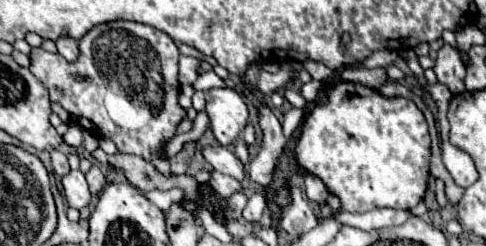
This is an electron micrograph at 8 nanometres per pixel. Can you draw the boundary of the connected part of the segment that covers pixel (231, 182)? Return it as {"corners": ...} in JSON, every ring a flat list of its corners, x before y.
{"corners":[[211,170,211,178,207,182,207,186,211,188,213,194,217,194,219,198,229,198,235,190,241,190,241,184,235,182,235,178,231,176,225,176,225,174,219,174,217,170]]}

